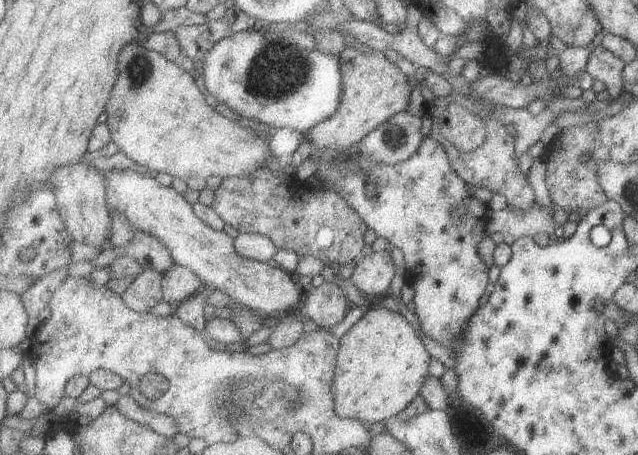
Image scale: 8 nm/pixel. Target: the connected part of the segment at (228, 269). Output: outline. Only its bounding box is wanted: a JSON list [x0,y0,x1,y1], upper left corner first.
[105,167,306,316]

